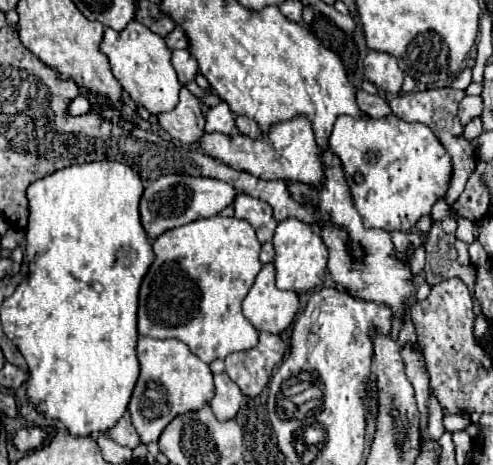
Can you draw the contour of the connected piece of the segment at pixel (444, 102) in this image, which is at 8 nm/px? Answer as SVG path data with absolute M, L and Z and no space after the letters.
M431 88L431 90L423 90L423 92L409 92L409 94L399 94L395 96L389 104L395 116L399 116L401 120L407 122L421 122L427 124L435 136L439 138L439 142L443 144L443 148L449 152L451 162L453 162L453 172L451 172L451 182L445 194L447 204L451 205L451 200L457 200L465 189L466 183L470 175L475 170L475 156L473 156L473 148L471 142L467 142L463 138L463 126L459 124L457 118L457 102L465 96L463 90L453 90L453 88Z

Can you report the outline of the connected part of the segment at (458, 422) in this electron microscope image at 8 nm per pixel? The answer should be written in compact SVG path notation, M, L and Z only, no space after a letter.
M447 416L447 418L443 418L443 424L445 424L445 430L449 430L449 432L457 432L457 430L465 430L465 428L471 424L471 420L465 418L465 416L461 416L461 418Z

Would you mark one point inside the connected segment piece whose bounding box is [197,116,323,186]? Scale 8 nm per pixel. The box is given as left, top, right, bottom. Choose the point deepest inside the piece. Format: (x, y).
(288, 151)

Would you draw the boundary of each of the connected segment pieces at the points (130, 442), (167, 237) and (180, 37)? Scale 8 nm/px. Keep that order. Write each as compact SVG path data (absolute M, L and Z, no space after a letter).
M125 412L123 416L121 416L121 420L107 432L109 434L109 438L113 438L115 442L119 442L119 444L123 444L123 446L127 446L127 448L135 448L141 440L139 440L139 434L135 432L135 428L133 428L133 424L131 424L131 416L129 416L129 412Z
M219 214L201 218L167 230L153 242L153 250L155 262L139 292L141 336L177 338L205 364L257 344L259 332L241 312L241 302L261 270L261 244L249 222Z
M175 26L175 30L165 38L165 42L167 42L167 46L169 46L171 50L187 48L187 46L189 46L189 40L187 40L187 36L185 36L185 32L183 32L181 26Z

